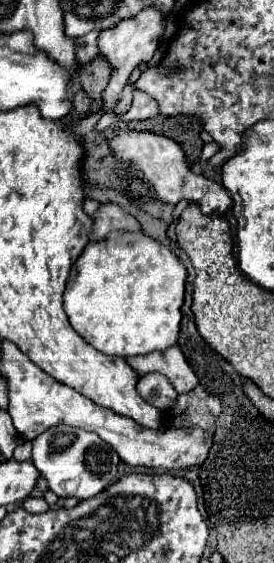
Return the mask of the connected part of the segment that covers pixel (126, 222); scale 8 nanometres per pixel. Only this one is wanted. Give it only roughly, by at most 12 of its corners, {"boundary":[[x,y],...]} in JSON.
{"boundary":[[102,204],[90,242],[110,232],[140,232],[140,224],[118,204]]}

